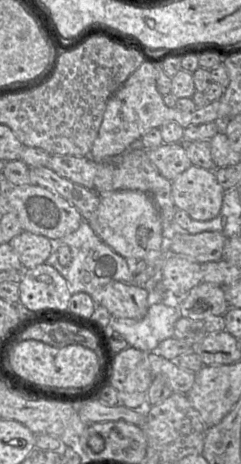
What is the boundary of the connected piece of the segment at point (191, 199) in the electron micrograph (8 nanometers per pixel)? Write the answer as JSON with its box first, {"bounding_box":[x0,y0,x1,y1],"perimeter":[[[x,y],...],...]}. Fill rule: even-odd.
{"bounding_box":[171,165,225,221],"perimeter":[[[192,165],[171,182],[171,188],[176,209],[186,212],[193,221],[211,221],[219,215],[225,190],[218,183],[214,170]]]}

